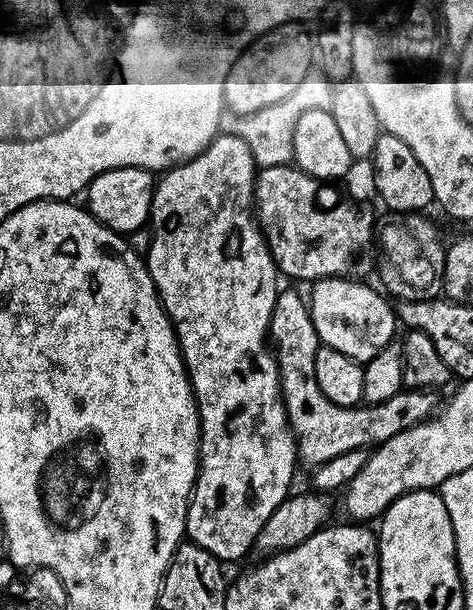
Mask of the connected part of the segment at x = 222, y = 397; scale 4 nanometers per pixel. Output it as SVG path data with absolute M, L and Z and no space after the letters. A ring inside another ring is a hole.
M233 132L225 133L215 137L209 149L202 152L202 156L173 166L157 178L148 222L149 228L154 228L154 234L150 237L150 246L144 249L144 258L152 275L152 283L161 296L163 307L166 308L166 314L170 316L170 321L174 324L174 334L178 336L179 347L184 350L184 360L187 366L192 367L193 380L202 381L202 389L200 385L200 424L202 426L200 468L190 506L186 508L186 532L192 535L194 544L204 547L219 561L229 563L229 561L240 560L249 549L255 548L264 523L268 523L272 511L276 511L276 507L280 507L280 503L286 500L291 492L290 480L294 477L294 465L296 466L296 446L294 432L290 429L290 420L286 417L286 408L282 402L278 362L275 361L273 352L268 348L270 320L280 292L280 284L278 285L280 270L274 263L270 248L266 245L266 236L262 233L262 226L258 224L255 213L256 166L252 159L252 151L248 143L244 143L242 137Z

